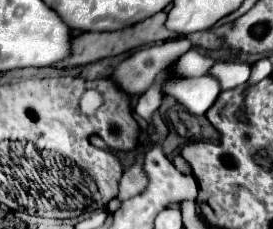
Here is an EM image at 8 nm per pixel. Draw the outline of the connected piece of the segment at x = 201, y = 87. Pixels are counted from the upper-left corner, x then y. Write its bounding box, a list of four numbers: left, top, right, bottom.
[161,70,223,114]

